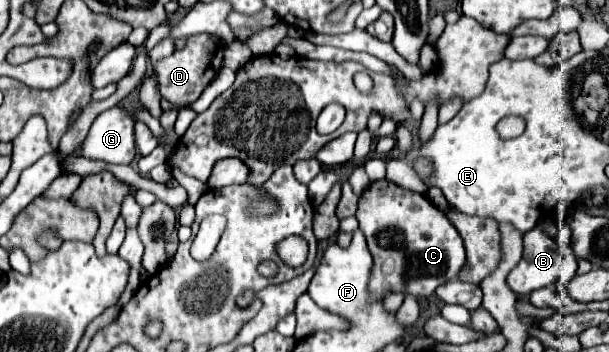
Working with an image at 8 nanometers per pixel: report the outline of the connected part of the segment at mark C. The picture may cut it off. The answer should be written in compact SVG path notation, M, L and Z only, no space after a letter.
M389 180L373 182L365 190L365 194L359 198L357 220L359 228L367 238L367 246L373 254L373 278L369 286L373 294L377 294L379 298L383 298L383 294L387 292L403 292L403 294L411 292L415 296L431 296L437 286L457 276L461 266L465 264L463 240L457 234L455 226L445 218L445 214L423 194L405 190Z

